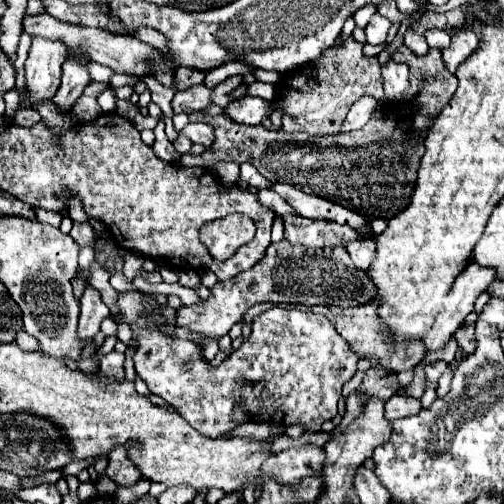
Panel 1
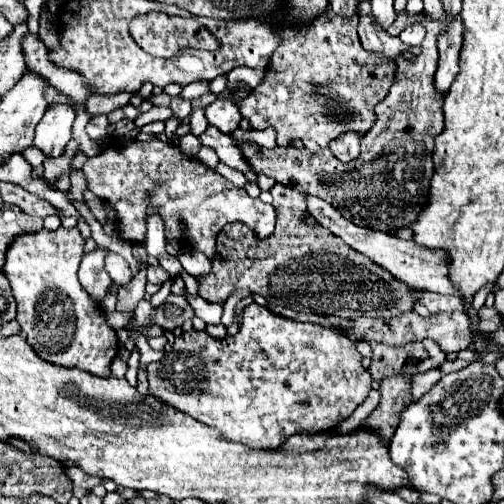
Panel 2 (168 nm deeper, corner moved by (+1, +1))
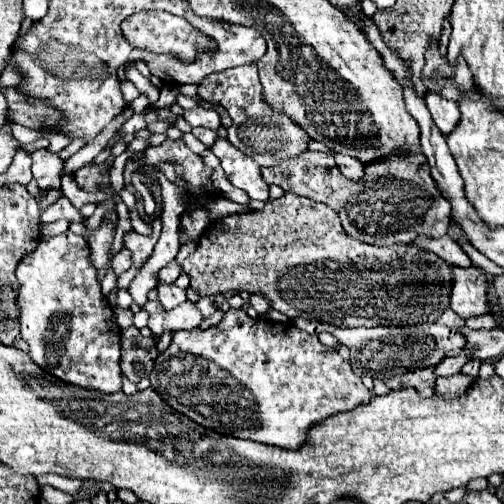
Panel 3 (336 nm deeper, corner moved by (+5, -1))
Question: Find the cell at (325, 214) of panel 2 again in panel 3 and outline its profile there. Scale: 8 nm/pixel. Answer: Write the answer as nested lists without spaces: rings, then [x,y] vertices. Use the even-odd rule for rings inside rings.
[[[455,266],[453,276],[453,296],[451,296],[451,310],[455,310],[463,320],[473,316],[489,314],[489,300],[487,300],[487,276],[481,268],[459,268]]]

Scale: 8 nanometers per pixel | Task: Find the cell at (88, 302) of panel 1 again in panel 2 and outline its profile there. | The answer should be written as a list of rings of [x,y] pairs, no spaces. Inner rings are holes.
[[[97,248],[95,252],[83,256],[79,266],[79,282],[95,304],[101,304],[113,286],[113,280],[109,278],[109,274],[105,274],[105,268],[103,268],[105,254],[107,250]]]

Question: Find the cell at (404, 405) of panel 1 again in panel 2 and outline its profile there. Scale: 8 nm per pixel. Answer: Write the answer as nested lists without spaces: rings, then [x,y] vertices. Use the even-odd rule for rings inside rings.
[[[429,370],[425,374],[415,374],[411,378],[411,396],[413,400],[419,400],[427,390],[433,388],[433,384],[441,378],[441,372],[439,370]]]

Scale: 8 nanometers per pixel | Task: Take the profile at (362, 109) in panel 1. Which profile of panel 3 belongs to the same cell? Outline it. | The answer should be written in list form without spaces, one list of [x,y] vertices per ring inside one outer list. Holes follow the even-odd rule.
[[[335,156],[335,162],[337,162],[337,168],[349,178],[349,180],[361,180],[363,176],[363,164],[355,158],[349,158],[349,156]]]

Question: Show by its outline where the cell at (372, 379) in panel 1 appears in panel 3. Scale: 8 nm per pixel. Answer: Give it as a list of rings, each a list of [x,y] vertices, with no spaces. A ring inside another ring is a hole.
[[[297,317],[291,320],[294,326],[309,332],[319,334],[323,330],[331,332],[341,344],[351,350],[351,368],[357,376],[371,376],[371,378],[393,378],[395,374],[403,374],[417,368],[427,368],[439,364],[445,358],[447,350],[463,348],[465,338],[459,330],[437,326],[437,324],[417,324],[417,326],[377,326],[377,328],[337,328],[333,324],[319,324],[315,320]]]

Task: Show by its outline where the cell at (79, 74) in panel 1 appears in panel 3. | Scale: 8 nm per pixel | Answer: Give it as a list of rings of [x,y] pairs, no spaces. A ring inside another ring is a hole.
[[[37,150],[31,154],[33,158],[33,178],[37,180],[39,190],[59,190],[61,182],[61,172],[63,172],[63,162],[57,154],[51,154],[49,150]]]

